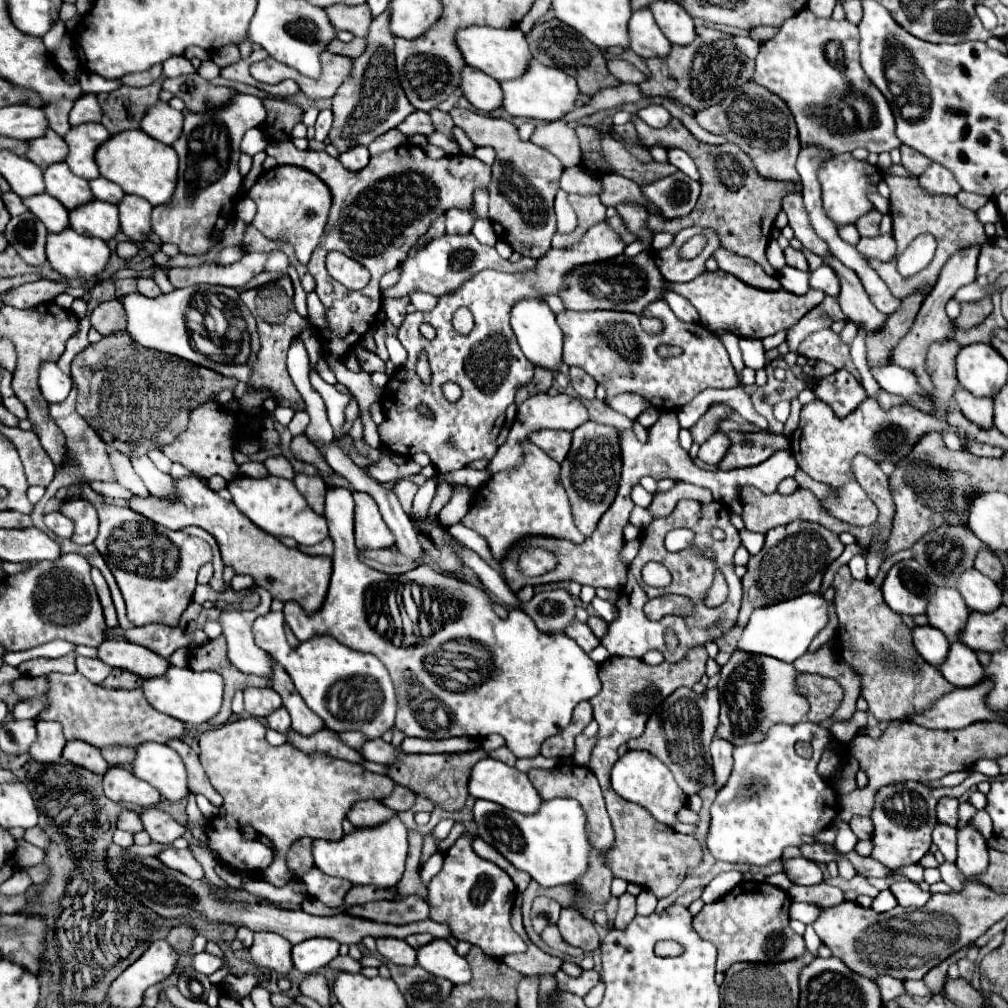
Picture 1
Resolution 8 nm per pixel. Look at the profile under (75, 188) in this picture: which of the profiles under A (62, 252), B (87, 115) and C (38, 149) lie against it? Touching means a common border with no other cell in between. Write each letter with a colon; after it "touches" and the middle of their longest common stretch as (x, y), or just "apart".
A: apart
B: apart
C: touches (54, 163)

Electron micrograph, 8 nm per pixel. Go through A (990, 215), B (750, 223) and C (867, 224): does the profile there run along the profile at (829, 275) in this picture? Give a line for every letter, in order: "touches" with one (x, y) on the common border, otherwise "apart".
A: apart
B: apart
C: apart

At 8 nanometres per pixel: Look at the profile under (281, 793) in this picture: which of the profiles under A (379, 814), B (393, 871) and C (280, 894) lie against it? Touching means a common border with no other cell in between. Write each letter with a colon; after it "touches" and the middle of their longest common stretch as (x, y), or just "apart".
A: touches (361, 800)
B: touches (329, 840)
C: touches (274, 884)

